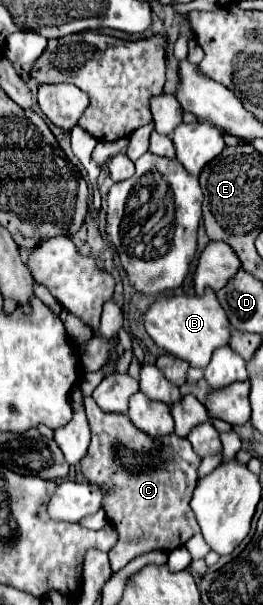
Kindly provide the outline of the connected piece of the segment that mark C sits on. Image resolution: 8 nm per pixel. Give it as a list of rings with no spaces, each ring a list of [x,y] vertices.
[[[92,397],[84,399],[84,407],[92,443],[82,459],[82,475],[88,483],[100,485],[106,491],[102,507],[118,533],[118,541],[110,549],[112,571],[120,571],[132,559],[156,549],[174,551],[192,535],[200,533],[188,503],[198,481],[202,459],[190,441],[174,433],[168,437],[148,437],[126,415],[100,411]]]

